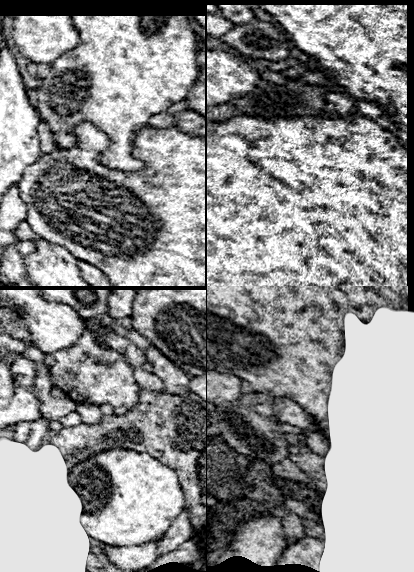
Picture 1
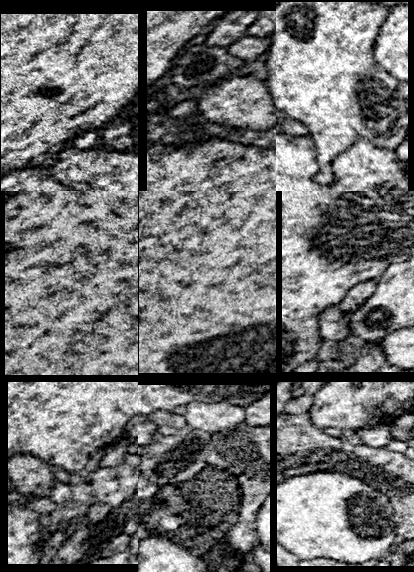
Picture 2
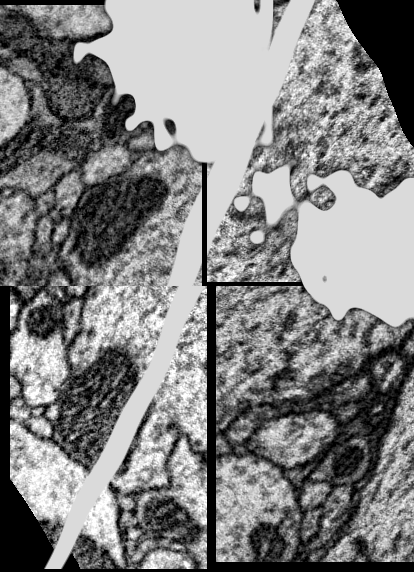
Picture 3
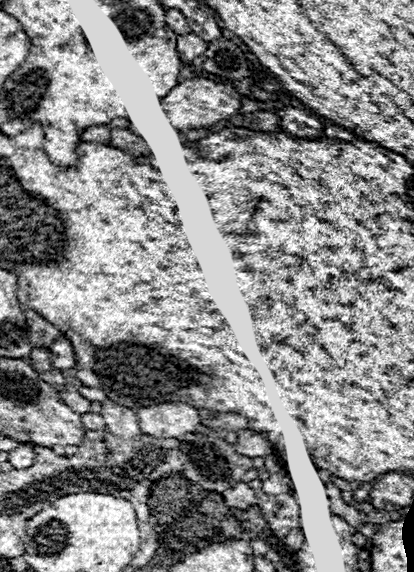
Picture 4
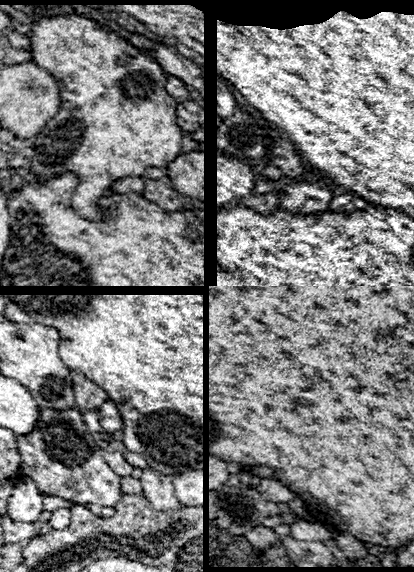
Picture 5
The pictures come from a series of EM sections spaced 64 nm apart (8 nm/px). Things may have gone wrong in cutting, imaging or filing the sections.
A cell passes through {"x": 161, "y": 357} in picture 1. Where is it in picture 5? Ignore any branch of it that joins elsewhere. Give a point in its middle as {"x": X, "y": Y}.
{"x": 159, "y": 490}

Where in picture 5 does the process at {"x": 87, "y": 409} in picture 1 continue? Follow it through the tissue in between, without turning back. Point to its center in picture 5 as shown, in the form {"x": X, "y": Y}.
{"x": 60, "y": 519}

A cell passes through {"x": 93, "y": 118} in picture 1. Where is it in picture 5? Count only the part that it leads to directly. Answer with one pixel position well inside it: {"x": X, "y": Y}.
{"x": 118, "y": 118}

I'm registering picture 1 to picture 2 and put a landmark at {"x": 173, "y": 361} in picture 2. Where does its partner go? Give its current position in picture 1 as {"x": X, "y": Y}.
{"x": 263, "y": 351}

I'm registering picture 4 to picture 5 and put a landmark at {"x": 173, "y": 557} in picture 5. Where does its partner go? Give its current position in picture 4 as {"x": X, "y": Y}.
{"x": 144, "y": 490}

